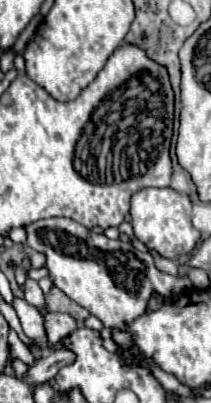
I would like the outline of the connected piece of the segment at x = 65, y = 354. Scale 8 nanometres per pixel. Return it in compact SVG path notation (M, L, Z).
M54 350L54 352L48 352L44 354L42 360L36 360L36 366L32 370L28 370L26 374L26 380L28 384L42 384L42 382L48 382L56 376L56 372L66 366L66 364L72 364L74 362L74 352L70 350Z

